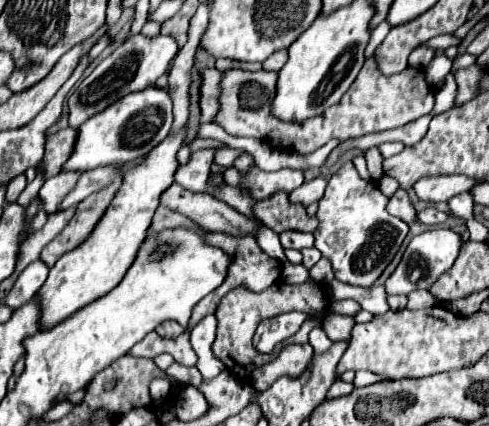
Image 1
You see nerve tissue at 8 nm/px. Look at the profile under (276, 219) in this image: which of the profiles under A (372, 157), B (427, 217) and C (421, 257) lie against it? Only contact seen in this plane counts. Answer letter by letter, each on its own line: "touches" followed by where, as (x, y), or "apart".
A: apart
B: apart
C: apart

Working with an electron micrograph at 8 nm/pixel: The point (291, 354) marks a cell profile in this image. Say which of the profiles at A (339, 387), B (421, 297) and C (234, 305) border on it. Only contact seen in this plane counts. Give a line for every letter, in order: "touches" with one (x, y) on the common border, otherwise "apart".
A: apart
B: apart
C: touches (255, 369)

